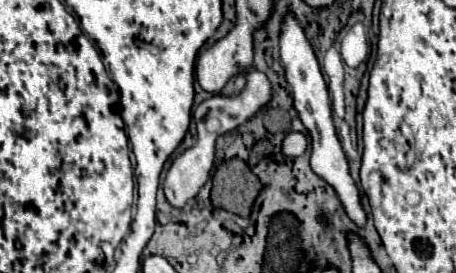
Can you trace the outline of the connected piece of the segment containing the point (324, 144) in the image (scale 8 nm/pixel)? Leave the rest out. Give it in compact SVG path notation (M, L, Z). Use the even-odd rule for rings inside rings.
M286 16L286 20L284 20L284 28L282 28L282 34L280 34L280 58L282 58L284 70L286 70L286 80L292 88L294 108L298 110L298 116L300 116L302 124L306 126L306 130L310 132L310 138L312 138L312 158L310 158L312 170L336 190L348 218L358 228L362 228L366 224L366 212L362 208L360 192L358 192L358 188L356 188L356 184L350 176L346 154L344 154L340 142L338 142L338 136L336 136L336 130L334 130L334 124L332 124L328 88L326 88L324 76L320 72L318 60L314 56L314 50L308 44L308 40L304 36L304 30L300 28L300 24L296 22L294 16Z

